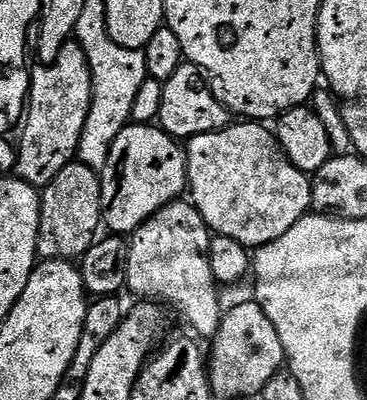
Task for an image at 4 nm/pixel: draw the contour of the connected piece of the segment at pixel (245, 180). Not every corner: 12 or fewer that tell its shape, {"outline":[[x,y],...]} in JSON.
{"outline":[[262,123],[185,142],[188,197],[251,251],[311,212]]}

